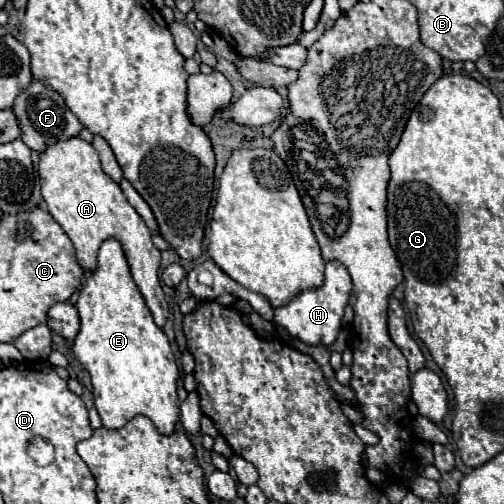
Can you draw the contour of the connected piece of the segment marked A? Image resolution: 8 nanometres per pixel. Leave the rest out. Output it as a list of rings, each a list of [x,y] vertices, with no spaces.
[[[73,136],[71,140],[59,140],[55,144],[47,144],[47,148],[39,154],[37,170],[39,170],[41,194],[47,204],[47,210],[71,238],[77,250],[77,260],[85,268],[85,272],[91,272],[95,268],[97,250],[107,240],[107,236],[121,240],[125,256],[129,260],[133,280],[139,286],[155,318],[155,324],[163,328],[169,308],[159,284],[161,252],[151,242],[149,228],[135,212],[135,208],[127,202],[121,186],[113,180],[107,180],[107,176],[103,176],[103,168],[99,168],[99,154],[95,152],[93,144],[85,142],[79,136]]]

